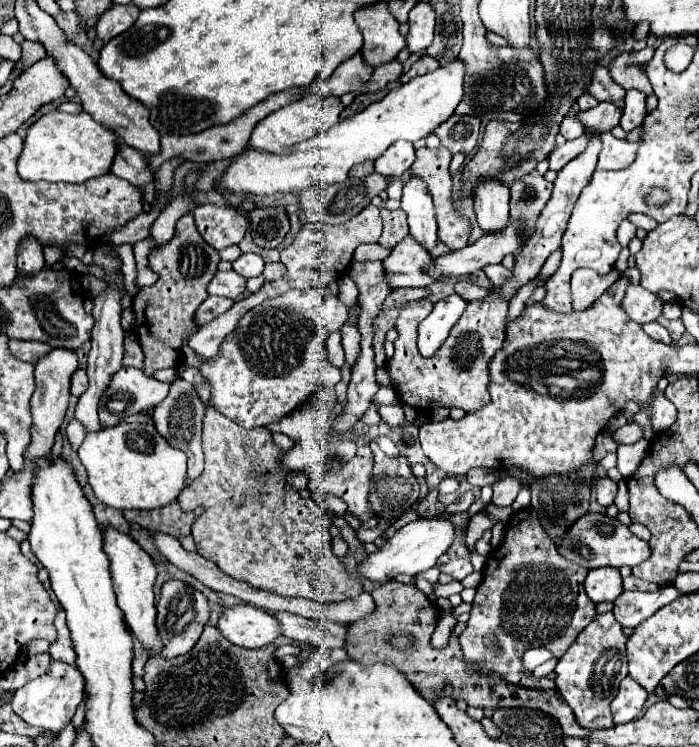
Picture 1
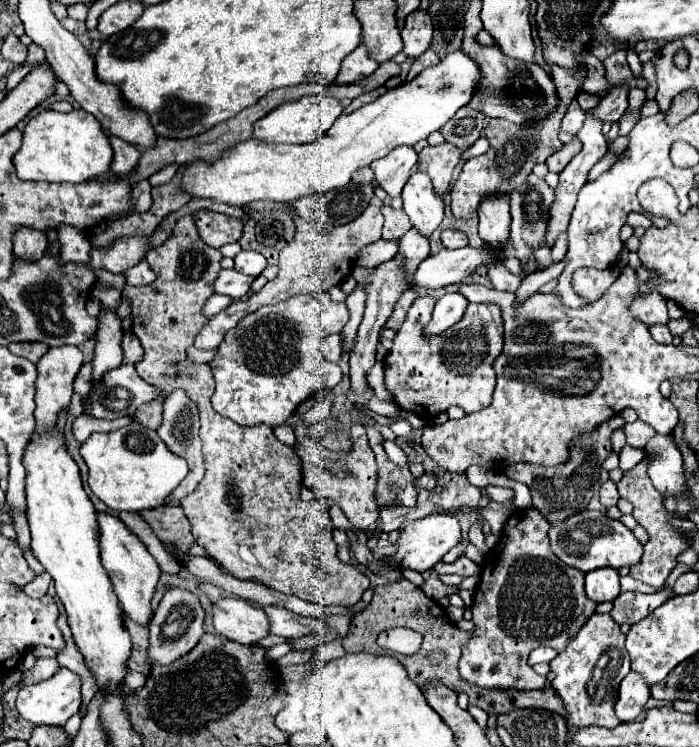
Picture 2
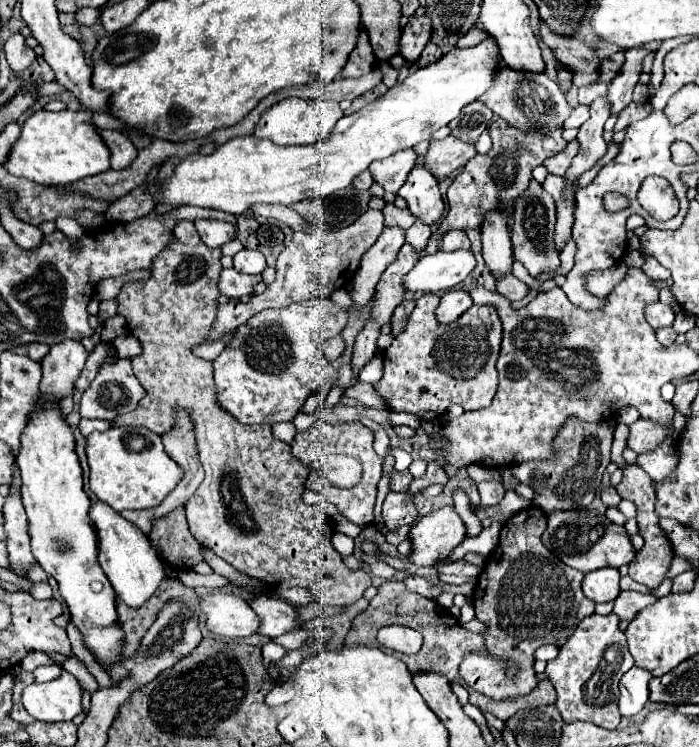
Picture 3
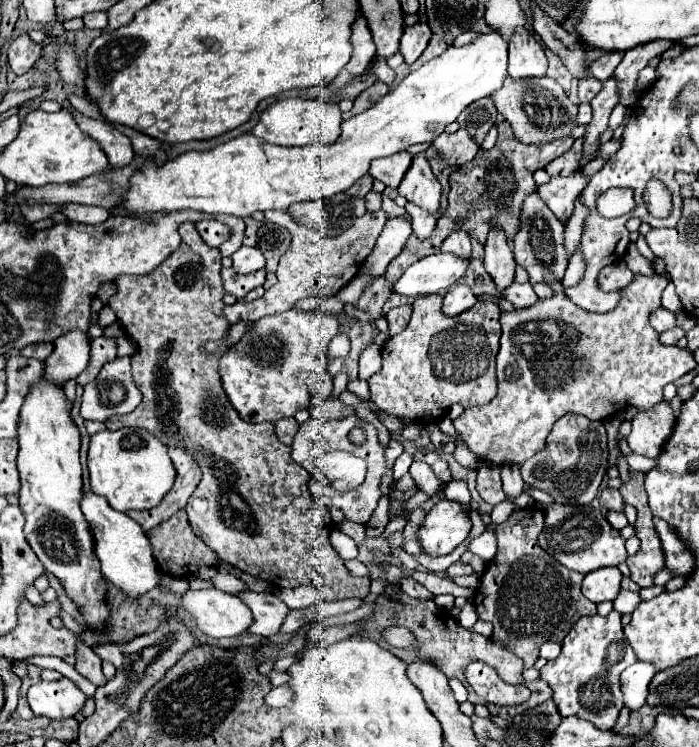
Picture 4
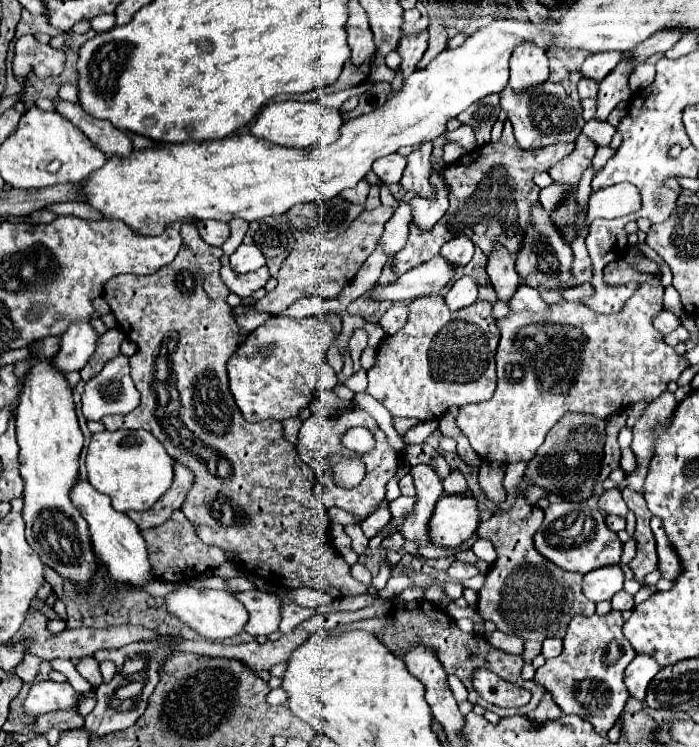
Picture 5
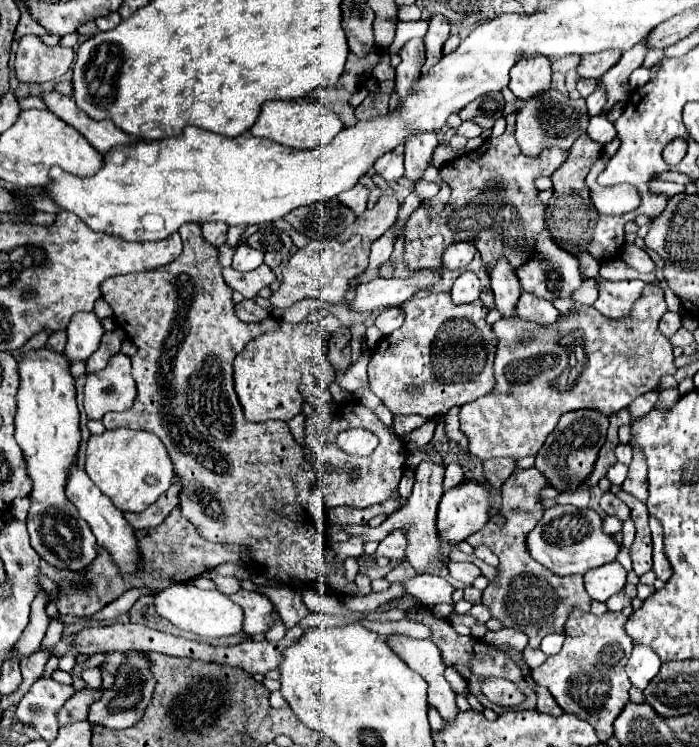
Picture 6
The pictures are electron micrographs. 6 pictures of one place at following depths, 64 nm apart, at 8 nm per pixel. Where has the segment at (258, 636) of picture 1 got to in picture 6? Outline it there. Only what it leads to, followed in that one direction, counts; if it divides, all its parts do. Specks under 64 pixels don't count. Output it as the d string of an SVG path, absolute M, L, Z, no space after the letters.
M176 582L154 596L154 612L180 630L198 634L200 638L222 638L242 632L242 610L218 590L200 590L192 582Z

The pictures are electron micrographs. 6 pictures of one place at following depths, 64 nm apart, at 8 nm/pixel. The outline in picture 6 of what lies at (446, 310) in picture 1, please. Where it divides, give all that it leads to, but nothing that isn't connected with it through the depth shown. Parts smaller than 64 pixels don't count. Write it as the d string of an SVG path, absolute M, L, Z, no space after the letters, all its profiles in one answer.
M462 272L454 286L452 286L452 300L454 304L468 304L468 302L474 302L478 300L480 296L480 280L474 272Z

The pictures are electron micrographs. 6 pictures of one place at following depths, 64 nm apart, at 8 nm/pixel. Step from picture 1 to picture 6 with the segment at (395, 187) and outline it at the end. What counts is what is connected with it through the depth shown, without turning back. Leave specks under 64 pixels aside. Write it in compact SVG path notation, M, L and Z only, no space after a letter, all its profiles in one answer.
M386 152L374 162L376 174L380 174L386 182L394 182L404 176L404 156L398 156L394 152Z

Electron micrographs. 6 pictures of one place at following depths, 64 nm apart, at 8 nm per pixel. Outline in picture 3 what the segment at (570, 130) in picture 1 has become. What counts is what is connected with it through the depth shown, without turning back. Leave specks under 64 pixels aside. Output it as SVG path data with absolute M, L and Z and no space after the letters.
M580 104L580 106L576 106L576 110L572 112L572 116L564 122L564 128L580 128L588 118L590 118L590 108L584 106L584 104Z

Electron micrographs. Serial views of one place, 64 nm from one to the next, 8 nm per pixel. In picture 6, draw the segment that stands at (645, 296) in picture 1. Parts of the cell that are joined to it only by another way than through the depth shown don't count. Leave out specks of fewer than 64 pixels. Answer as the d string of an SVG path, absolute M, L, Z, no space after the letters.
M666 312L660 320L660 332L666 338L672 338L682 328L682 316L678 312Z

